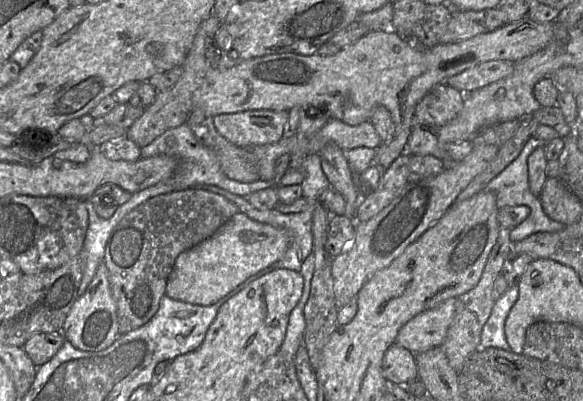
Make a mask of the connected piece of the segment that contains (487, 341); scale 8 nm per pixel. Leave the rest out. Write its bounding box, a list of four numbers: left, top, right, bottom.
[481,284,518,351]

